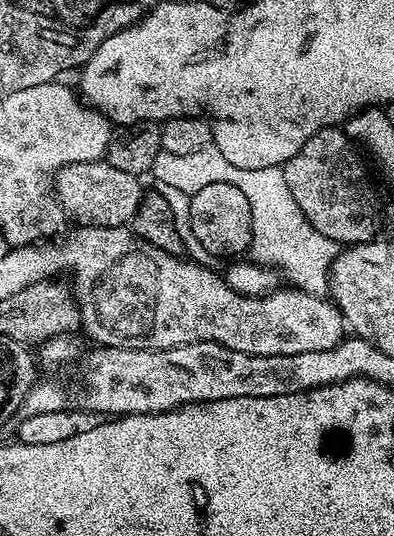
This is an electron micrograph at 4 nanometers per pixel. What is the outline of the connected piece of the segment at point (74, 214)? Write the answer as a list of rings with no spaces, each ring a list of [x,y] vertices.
[[[106,160],[99,162],[75,162],[73,166],[64,166],[54,178],[54,197],[64,209],[73,223],[81,226],[128,226],[133,216],[140,210],[140,202],[146,193],[145,187],[140,187],[141,179],[130,172],[122,172],[114,168]]]

